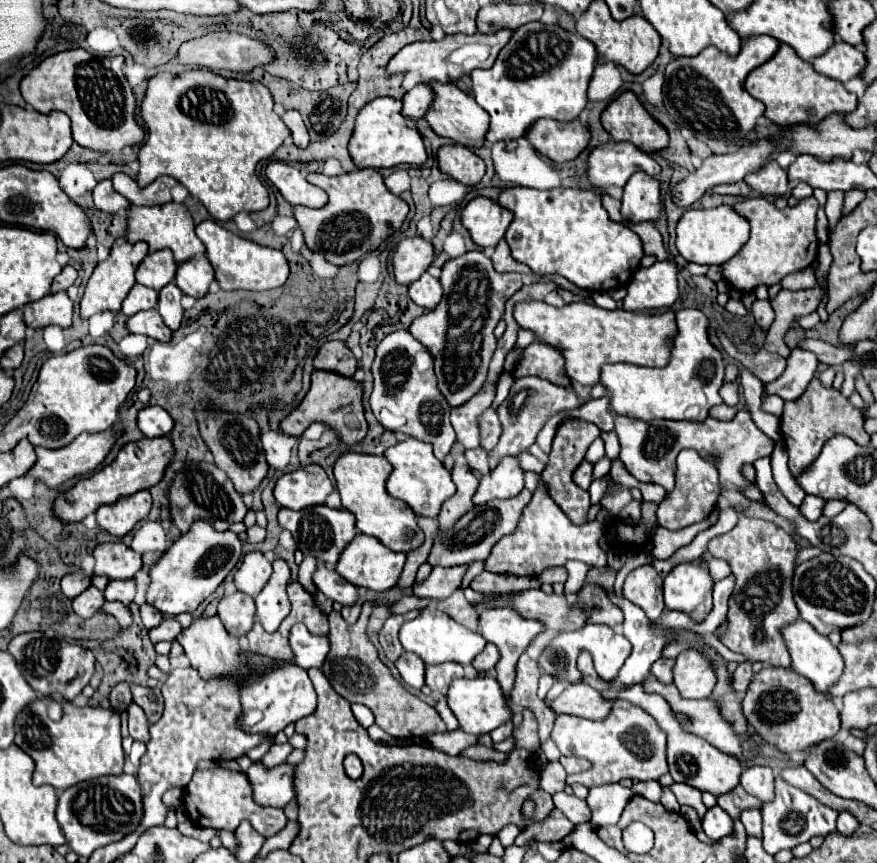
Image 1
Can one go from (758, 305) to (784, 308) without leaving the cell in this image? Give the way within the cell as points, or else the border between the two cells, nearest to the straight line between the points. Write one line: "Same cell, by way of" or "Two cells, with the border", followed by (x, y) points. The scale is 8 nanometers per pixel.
Two cells, with the border (768, 330), (776, 318), (775, 311), (771, 306), (770, 300)

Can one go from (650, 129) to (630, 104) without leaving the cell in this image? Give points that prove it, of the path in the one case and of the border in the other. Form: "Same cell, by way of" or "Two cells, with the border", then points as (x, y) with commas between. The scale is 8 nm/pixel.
Same cell, by way of (636, 115)

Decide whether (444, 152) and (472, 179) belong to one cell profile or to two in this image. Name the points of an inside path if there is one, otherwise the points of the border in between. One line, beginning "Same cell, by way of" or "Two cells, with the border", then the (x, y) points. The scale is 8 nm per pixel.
Same cell, by way of (461, 173)

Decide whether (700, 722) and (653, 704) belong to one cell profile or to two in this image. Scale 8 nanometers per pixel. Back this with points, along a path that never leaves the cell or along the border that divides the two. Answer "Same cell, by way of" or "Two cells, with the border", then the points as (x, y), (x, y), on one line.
Two cells, with the border (642, 683), (646, 692), (663, 696), (671, 705), (674, 713), (678, 713), (681, 717)

